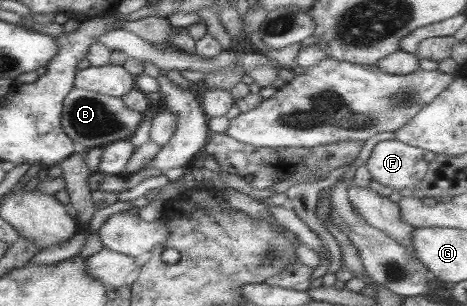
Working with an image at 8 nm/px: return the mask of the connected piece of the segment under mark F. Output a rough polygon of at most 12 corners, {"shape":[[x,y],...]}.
{"shape":[[378,141],[364,162],[371,180],[392,192],[427,169],[422,150]]}

